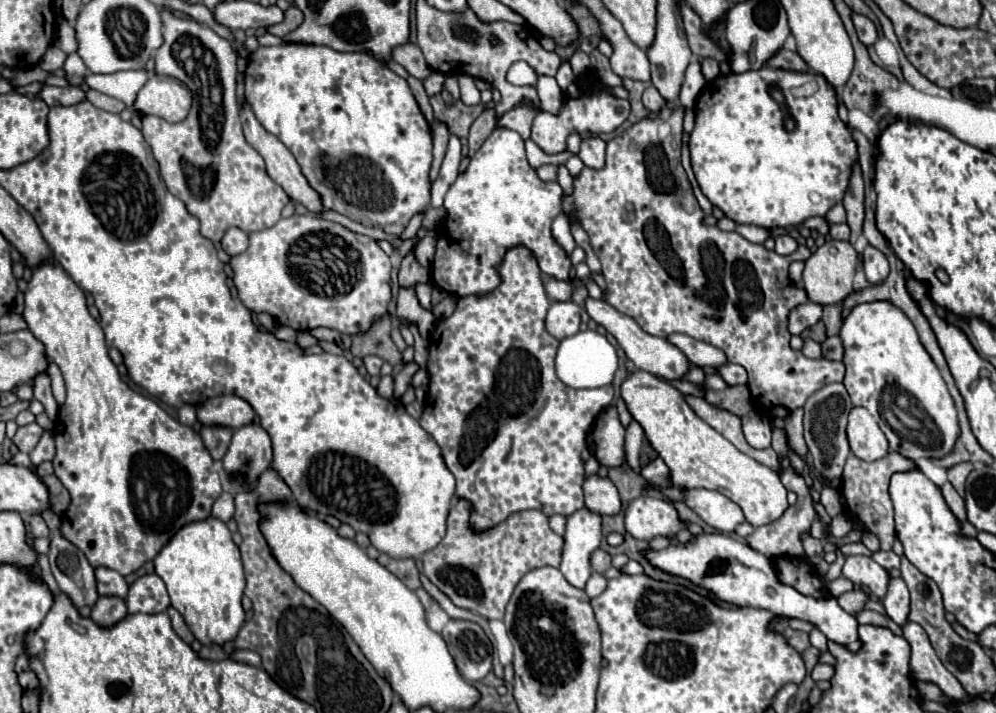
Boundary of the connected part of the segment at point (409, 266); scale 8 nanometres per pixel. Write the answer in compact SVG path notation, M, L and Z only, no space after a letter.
M413 245L413 249L401 261L399 285L411 287L411 285L417 285L417 283L431 283L431 275L429 275L429 269L421 267L419 261L415 259L415 245Z

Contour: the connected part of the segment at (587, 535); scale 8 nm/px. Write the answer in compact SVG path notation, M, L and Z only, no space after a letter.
M585 507L567 517L567 531L563 535L563 559L559 571L577 589L585 589L593 569L591 553L601 543L601 517Z

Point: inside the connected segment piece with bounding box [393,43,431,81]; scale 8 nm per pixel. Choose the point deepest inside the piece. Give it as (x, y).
(409, 55)

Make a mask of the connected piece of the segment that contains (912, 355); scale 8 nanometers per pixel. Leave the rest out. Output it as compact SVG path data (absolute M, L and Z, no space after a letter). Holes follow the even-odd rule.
M891 301L859 303L847 317L843 317L839 337L845 349L843 363L847 367L843 385L851 397L851 403L865 407L877 419L889 441L889 449L907 459L945 457L945 453L953 449L959 433L957 411L937 365L921 345L909 317ZM903 393L909 395L909 409L895 403L897 395ZM913 401L917 401L927 419L933 423L925 425L917 419Z

